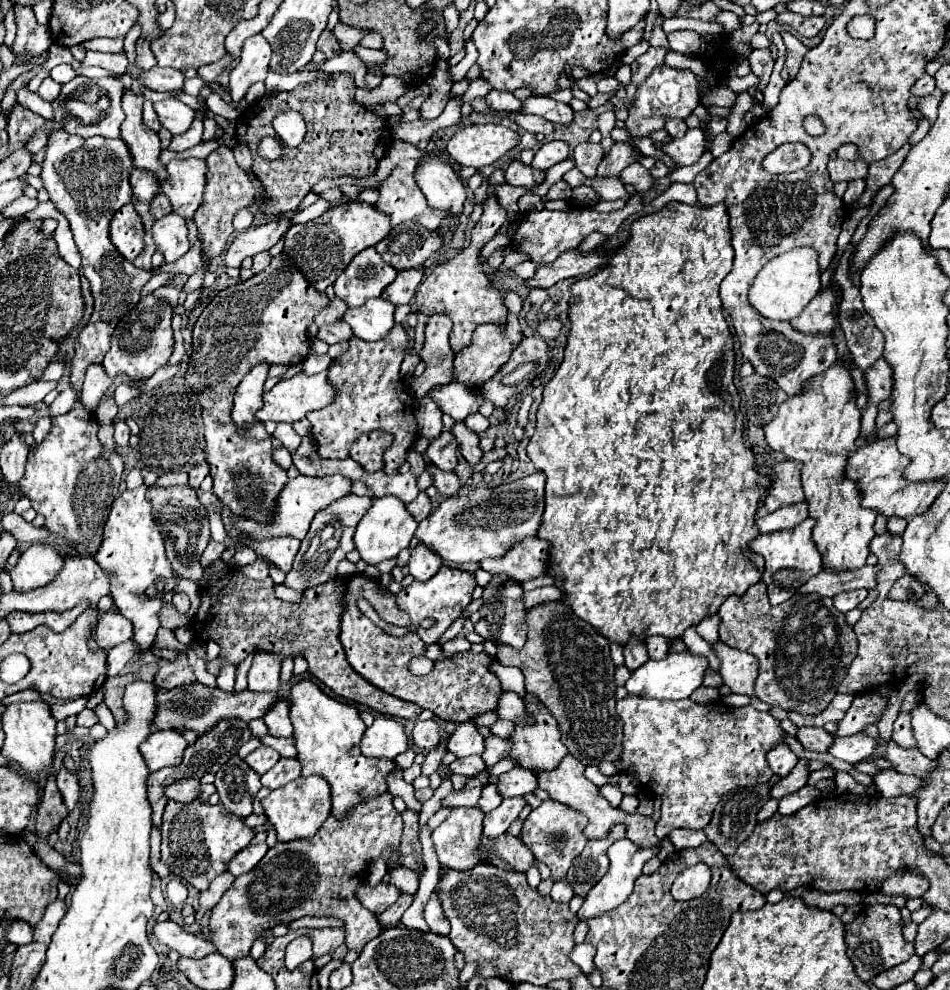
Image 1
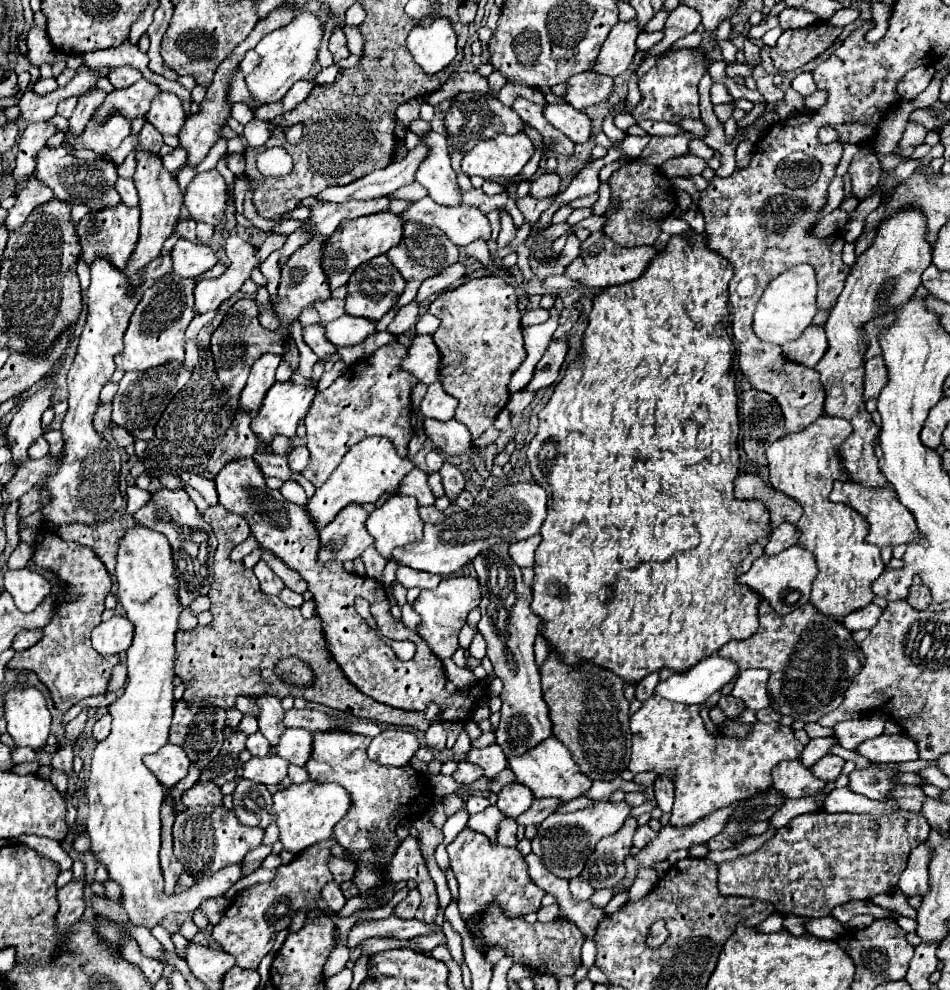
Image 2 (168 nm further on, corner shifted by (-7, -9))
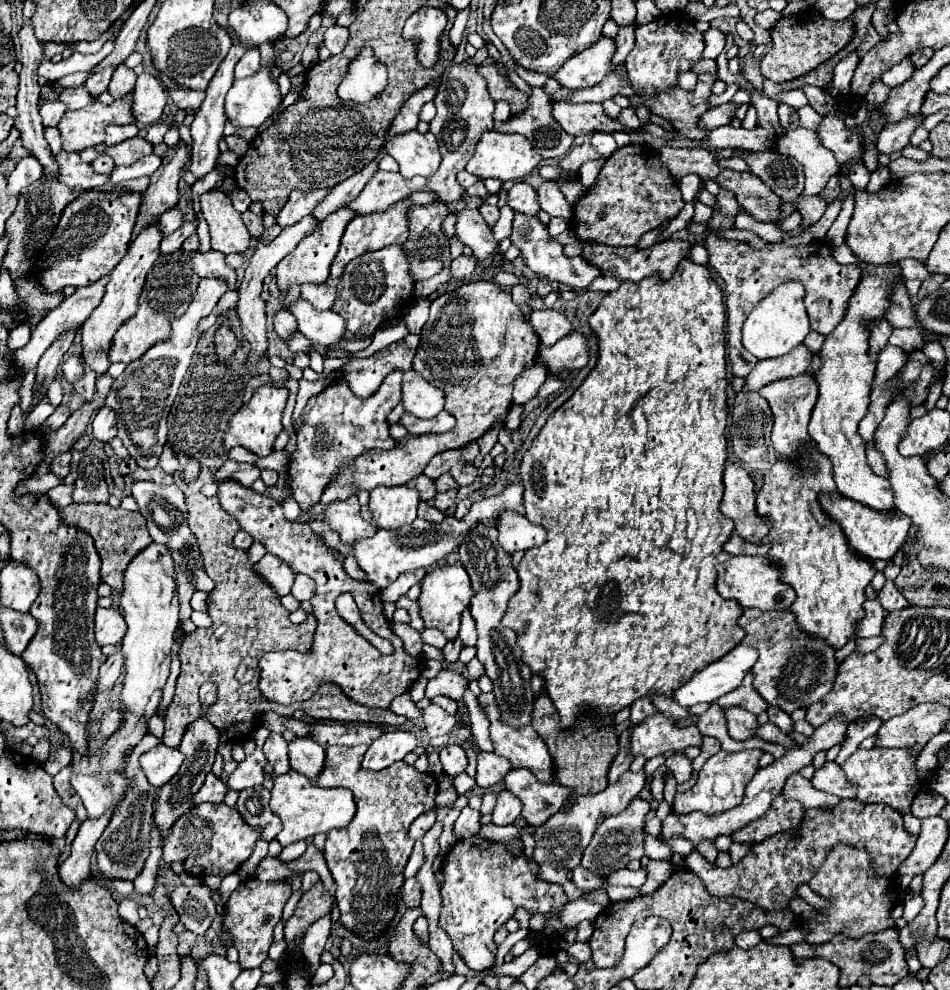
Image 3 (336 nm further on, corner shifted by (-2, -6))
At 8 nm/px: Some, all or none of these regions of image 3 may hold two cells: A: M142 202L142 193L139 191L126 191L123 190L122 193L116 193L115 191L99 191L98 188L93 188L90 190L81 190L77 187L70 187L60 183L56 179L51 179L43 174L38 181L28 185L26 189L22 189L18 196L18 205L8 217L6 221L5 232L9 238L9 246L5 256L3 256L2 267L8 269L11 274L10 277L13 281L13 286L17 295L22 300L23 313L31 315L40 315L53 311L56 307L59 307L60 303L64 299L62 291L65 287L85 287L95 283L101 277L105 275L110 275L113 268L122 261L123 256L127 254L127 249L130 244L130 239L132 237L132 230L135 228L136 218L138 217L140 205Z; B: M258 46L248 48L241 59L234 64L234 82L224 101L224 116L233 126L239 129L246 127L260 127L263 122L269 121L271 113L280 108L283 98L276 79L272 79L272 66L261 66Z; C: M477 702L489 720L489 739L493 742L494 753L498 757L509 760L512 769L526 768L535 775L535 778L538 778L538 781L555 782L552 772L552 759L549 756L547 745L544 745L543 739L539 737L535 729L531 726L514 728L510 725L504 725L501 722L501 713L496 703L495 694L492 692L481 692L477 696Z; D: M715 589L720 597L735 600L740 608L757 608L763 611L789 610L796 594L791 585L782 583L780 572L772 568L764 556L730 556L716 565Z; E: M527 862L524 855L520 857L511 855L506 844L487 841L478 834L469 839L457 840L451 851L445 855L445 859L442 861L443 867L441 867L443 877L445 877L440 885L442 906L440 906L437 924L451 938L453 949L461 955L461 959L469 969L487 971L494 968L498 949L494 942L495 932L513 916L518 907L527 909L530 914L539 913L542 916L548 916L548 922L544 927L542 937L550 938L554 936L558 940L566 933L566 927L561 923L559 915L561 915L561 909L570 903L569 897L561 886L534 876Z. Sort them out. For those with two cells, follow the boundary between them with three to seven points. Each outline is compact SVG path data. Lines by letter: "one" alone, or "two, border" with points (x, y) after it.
A: two, border (82, 190), (59, 214), (52, 232), (31, 264), (31, 274), (44, 293), (61, 292)
B: two, border (260, 65), (259, 69), (252, 75), (234, 80)
C: one
D: one
E: one

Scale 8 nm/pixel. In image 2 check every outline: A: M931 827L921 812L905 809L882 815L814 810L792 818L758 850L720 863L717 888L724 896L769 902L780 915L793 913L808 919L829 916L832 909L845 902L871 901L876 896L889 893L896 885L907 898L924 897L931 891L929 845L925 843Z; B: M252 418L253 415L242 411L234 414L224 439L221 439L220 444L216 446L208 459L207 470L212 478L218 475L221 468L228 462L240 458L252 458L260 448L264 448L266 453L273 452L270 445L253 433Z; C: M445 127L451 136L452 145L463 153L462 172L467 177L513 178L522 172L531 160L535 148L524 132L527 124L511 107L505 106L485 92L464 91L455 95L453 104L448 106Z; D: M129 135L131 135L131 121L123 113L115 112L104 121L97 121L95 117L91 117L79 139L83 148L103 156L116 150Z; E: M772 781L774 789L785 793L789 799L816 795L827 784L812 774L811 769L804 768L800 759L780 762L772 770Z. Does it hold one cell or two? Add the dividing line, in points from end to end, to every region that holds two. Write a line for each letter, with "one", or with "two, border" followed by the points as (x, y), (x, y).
A: two, border (924, 843), (920, 843), (909, 853), (906, 865), (896, 882), (897, 884)
B: one
C: two, border (524, 133), (522, 131), (513, 134), (500, 133), (489, 138), (480, 139), (463, 153)
D: one
E: one

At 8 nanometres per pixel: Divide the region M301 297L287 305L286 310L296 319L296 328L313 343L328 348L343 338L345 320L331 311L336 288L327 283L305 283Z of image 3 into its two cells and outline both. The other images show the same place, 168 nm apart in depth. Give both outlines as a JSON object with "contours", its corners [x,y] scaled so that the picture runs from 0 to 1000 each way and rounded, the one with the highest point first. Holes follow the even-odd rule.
{"contours":[[[[321,286],[316,290],[316,297],[319,302],[332,309],[335,314],[348,313],[348,308],[353,304],[354,291],[344,286],[332,287]]],[[[315,300],[301,313],[312,322],[312,331],[329,346],[345,352],[361,341],[363,323],[352,314],[335,314],[332,309]]]]}

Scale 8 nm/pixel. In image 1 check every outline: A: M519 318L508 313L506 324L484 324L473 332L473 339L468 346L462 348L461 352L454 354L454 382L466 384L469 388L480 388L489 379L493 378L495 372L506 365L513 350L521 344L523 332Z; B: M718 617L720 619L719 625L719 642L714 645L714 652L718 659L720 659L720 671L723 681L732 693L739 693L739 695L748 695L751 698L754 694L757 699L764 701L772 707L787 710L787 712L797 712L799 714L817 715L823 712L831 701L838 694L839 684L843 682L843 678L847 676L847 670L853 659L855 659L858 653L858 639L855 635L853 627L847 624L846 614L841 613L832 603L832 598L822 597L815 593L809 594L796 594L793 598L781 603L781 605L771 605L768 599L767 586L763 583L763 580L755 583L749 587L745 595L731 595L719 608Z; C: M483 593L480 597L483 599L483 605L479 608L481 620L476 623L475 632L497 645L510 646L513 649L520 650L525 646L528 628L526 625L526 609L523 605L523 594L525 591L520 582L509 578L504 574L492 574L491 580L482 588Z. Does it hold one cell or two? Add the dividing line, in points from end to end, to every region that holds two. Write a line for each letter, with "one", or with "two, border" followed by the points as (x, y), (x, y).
A: one
B: two, border (719, 640), (729, 646), (749, 652), (757, 659), (758, 675), (753, 685), (754, 693)
C: one

